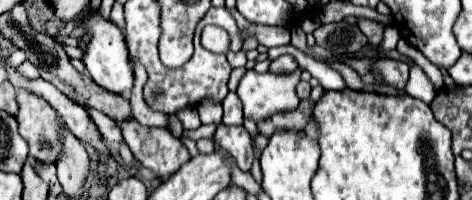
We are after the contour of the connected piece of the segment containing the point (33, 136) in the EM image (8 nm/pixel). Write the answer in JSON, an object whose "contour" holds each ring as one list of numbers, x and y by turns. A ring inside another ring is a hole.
{"contour":[[31,92,17,94,17,122,21,136,29,142,29,154,39,162,55,162,57,144,57,114,53,108]]}

